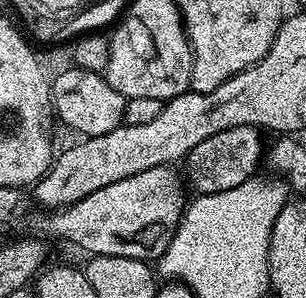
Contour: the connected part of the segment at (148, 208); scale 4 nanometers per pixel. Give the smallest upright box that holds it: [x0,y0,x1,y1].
[39,166,186,260]

